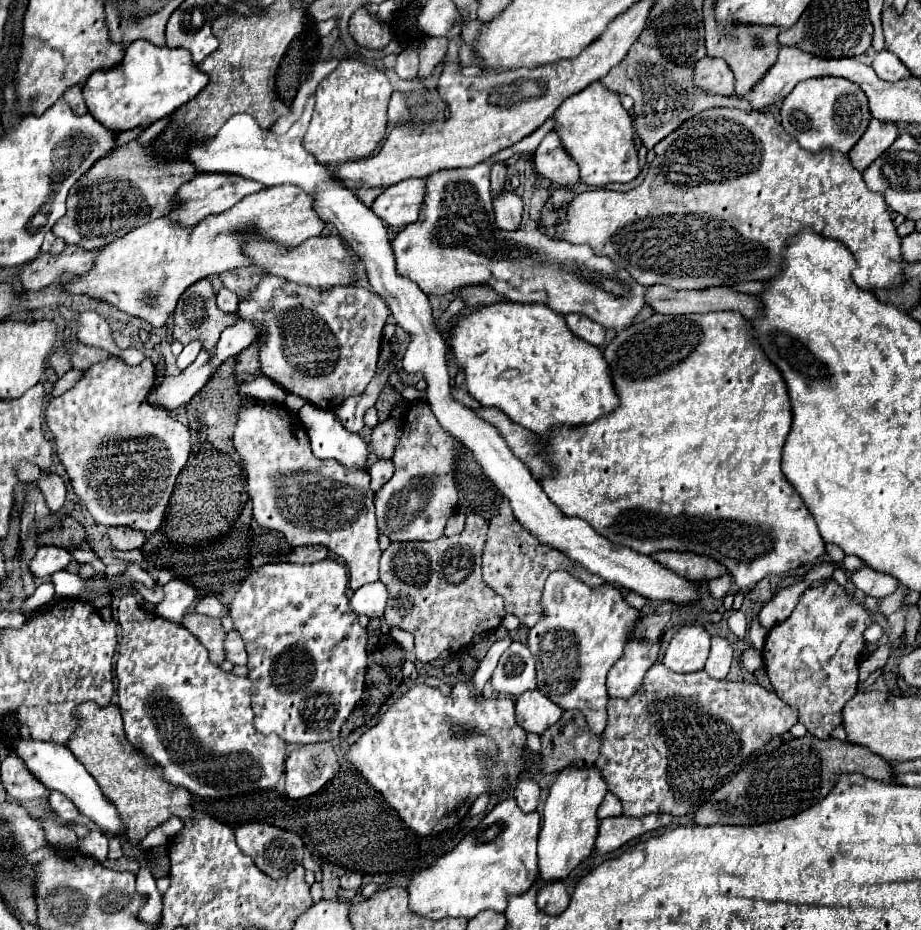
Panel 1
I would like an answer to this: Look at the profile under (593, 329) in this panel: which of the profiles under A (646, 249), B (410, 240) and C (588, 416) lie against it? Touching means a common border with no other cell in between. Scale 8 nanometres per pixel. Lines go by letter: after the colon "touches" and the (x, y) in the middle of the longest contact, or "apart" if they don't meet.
A: apart
B: touches (587, 317)
C: touches (578, 336)

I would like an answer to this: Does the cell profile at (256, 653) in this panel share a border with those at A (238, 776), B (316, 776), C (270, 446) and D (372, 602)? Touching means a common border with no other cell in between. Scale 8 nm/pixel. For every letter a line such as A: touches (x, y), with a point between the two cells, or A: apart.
A: touches (254, 717)
B: touches (311, 744)
C: touches (345, 568)
D: touches (351, 609)

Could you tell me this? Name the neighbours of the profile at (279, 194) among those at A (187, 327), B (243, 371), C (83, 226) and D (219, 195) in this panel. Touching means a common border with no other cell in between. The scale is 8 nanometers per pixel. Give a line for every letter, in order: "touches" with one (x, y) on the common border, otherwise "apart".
A: touches (187, 289)
B: apart
C: touches (134, 228)
D: touches (213, 213)

